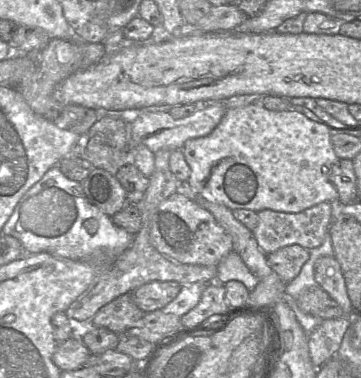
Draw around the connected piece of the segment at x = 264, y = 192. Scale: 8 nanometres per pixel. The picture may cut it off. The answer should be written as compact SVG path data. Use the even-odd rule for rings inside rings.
M259 102L228 108L210 134L187 140L181 151L190 168L189 186L231 211L248 209L258 213L268 209L299 213L319 203L331 203L339 199L333 179L341 159L334 152L331 129L325 123L314 122L295 110L270 111Z

